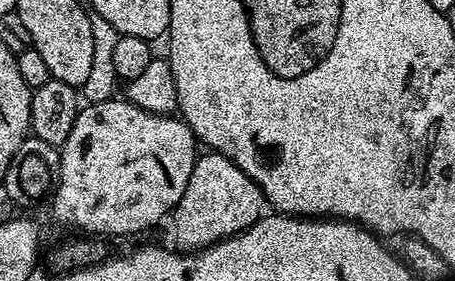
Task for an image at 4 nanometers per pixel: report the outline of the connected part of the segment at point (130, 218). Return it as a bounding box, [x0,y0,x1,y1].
[50,99,197,239]

